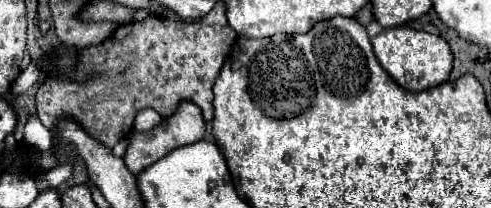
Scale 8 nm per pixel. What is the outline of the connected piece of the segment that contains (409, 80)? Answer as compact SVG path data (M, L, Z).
M397 26L397 28L387 28L381 34L373 36L371 44L381 66L405 90L419 92L419 90L439 86L441 82L449 80L453 54L451 54L449 44L441 36L433 36L429 32L415 30L409 26Z

